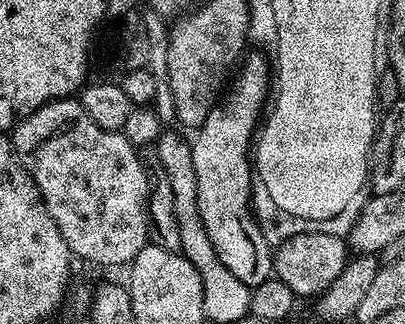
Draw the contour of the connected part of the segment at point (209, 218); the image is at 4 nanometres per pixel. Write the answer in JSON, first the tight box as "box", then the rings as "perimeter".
{"box":[191,53,273,288],"perimeter":[[[248,53],[242,59],[229,85],[222,91],[219,101],[211,109],[209,116],[205,116],[205,124],[201,124],[198,130],[194,131],[191,142],[193,173],[197,176],[197,208],[201,212],[205,232],[209,234],[209,240],[221,264],[225,264],[225,268],[229,268],[229,272],[233,272],[237,280],[241,280],[246,286],[252,288],[261,284],[266,278],[272,277],[273,274],[273,250],[256,222],[256,215],[253,213],[253,198],[251,202],[253,143],[260,129],[269,95],[273,90],[273,66],[266,54],[255,53],[251,55]]]}

